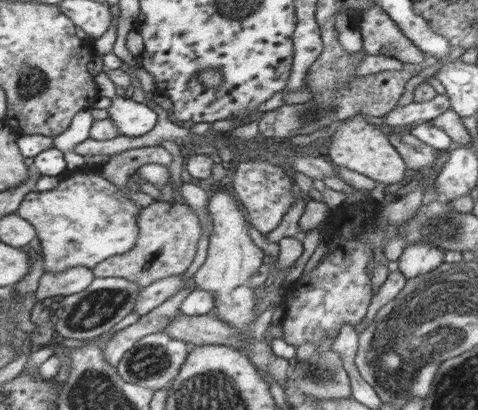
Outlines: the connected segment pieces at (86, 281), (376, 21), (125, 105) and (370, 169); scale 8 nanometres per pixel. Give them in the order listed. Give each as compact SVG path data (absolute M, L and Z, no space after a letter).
M86 266L75 267L72 270L66 270L66 272L58 272L58 274L44 272L38 282L37 300L41 302L45 298L52 298L52 296L59 294L65 297L69 294L82 292L90 286L94 278L92 269Z
M375 2L370 9L364 9L358 27L366 53L386 56L392 51L391 56L403 63L420 64L424 61L422 51L397 27L382 5Z
M116 96L111 99L108 109L109 120L118 130L119 135L139 138L157 124L157 114L144 103Z
M361 117L343 122L342 127L330 138L327 154L332 163L358 172L377 183L385 185L396 184L408 180L411 173L408 172L404 160L389 142L388 131L383 126L378 127L368 124Z

